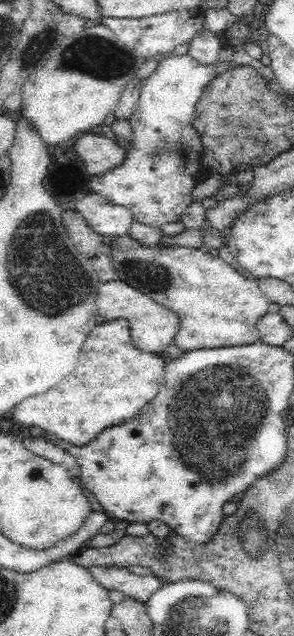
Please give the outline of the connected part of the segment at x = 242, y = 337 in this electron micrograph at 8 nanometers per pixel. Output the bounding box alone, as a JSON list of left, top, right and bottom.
[106,235,270,352]

